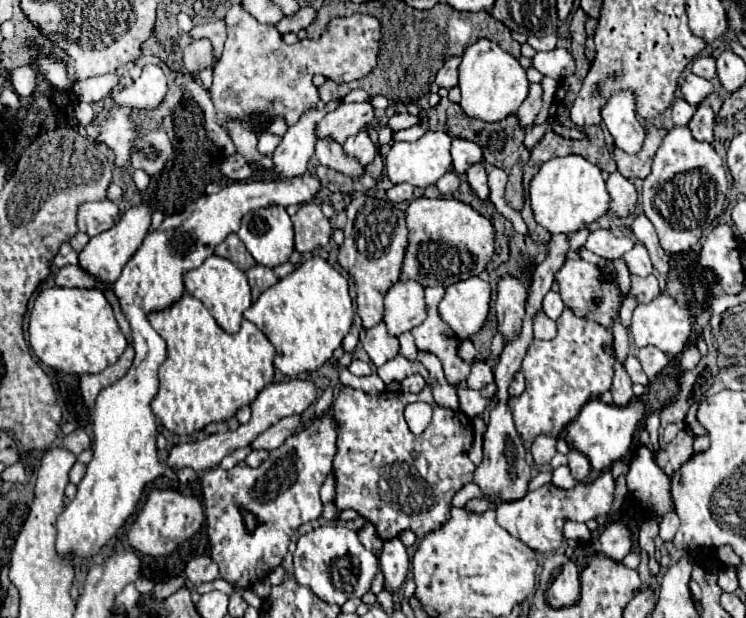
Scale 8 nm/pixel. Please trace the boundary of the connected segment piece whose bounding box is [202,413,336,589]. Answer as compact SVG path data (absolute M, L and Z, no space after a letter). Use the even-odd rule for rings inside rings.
M332 415L314 417L304 421L302 429L296 435L288 437L282 447L270 451L268 463L262 463L258 469L248 465L236 465L230 471L212 467L202 475L202 497L204 497L204 515L206 515L206 533L210 541L210 557L218 563L220 579L230 583L240 583L240 587L250 589L256 581L262 581L272 569L276 569L290 545L294 531L318 519L322 515L320 487L326 475L332 471L332 459L336 455L336 419Z

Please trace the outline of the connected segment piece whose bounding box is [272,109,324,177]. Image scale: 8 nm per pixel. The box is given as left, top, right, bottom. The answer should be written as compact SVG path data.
M310 109L304 111L296 125L288 127L280 145L274 151L274 169L282 177L296 177L306 171L308 159L314 155L316 123L324 117L324 111Z

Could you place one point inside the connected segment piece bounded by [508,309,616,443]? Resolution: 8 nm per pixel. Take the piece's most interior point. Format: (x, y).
(561, 374)

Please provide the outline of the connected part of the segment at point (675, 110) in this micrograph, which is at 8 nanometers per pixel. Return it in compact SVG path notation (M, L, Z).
M676 99L674 105L672 105L672 119L674 119L674 123L678 127L686 127L690 123L690 119L692 119L694 113L696 113L696 107L690 105L684 99Z

